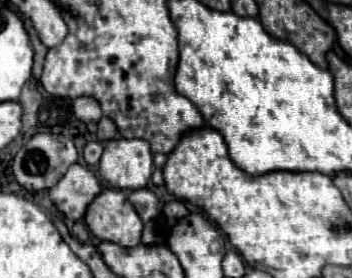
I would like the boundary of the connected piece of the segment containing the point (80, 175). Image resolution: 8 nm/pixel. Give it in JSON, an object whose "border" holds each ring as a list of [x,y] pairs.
{"border":[[[72,164],[64,178],[50,188],[50,198],[68,220],[82,220],[92,200],[102,192],[98,178],[84,166]]]}

